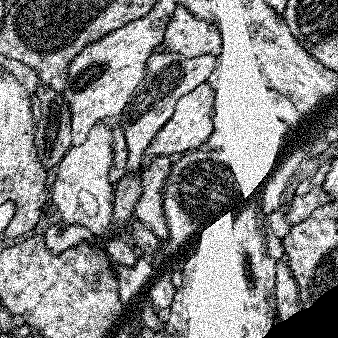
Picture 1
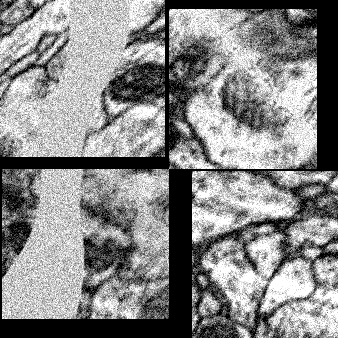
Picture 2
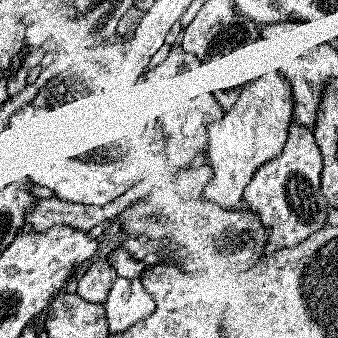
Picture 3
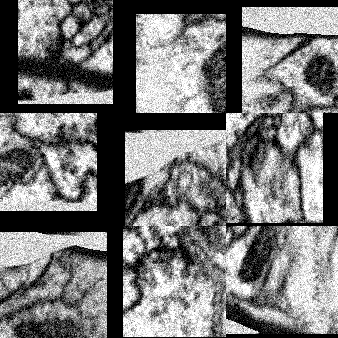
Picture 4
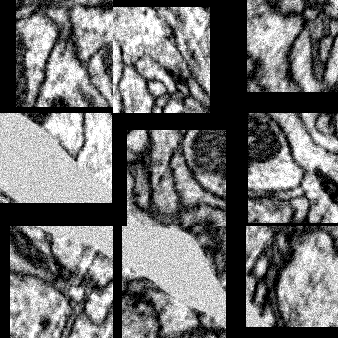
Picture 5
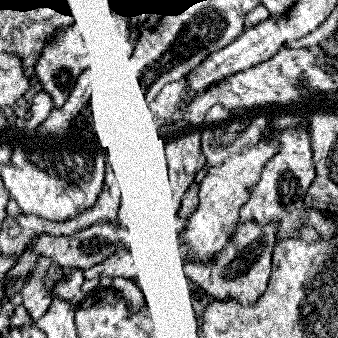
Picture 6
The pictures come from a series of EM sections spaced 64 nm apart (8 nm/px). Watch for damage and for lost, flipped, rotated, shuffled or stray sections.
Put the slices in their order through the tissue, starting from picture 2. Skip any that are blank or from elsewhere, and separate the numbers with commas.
2, 3, 4, 6, 5, 1

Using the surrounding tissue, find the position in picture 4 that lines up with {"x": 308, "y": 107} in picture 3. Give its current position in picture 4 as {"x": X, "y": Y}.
{"x": 76, "y": 197}

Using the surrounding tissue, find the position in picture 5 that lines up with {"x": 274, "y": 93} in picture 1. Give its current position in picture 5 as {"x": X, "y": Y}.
{"x": 142, "y": 55}

